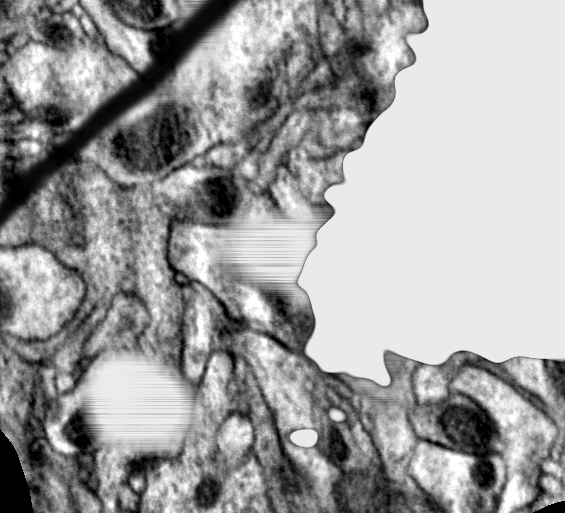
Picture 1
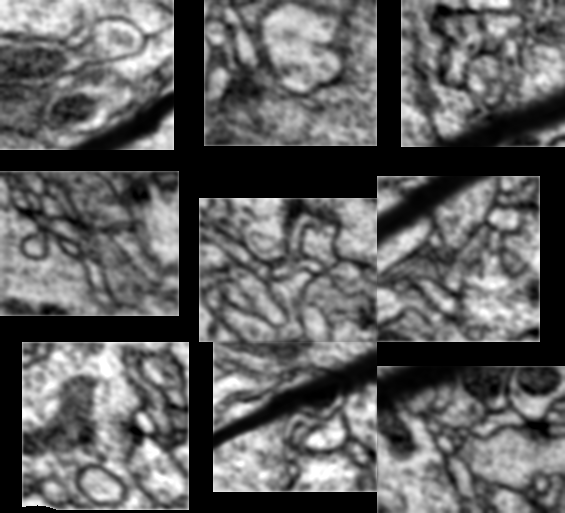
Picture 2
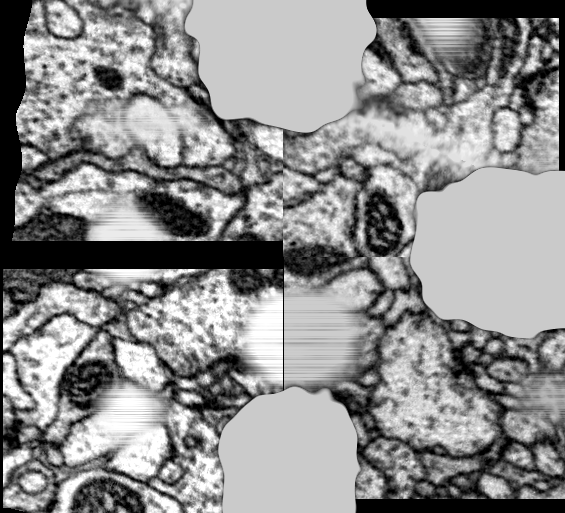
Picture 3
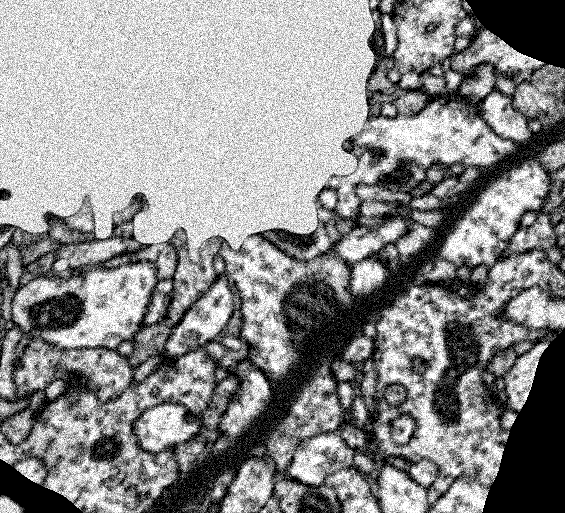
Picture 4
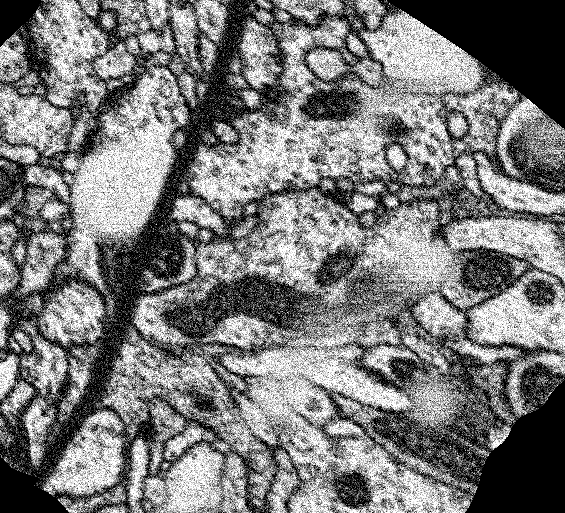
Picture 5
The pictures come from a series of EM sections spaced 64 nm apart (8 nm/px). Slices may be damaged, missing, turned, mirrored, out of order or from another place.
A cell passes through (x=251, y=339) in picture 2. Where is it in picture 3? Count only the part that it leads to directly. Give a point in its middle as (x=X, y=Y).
(x=519, y=454)

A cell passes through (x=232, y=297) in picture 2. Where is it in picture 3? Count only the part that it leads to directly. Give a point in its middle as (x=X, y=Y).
(x=524, y=426)

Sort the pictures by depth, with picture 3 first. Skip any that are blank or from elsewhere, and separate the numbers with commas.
3, 4, 1, 5, 2

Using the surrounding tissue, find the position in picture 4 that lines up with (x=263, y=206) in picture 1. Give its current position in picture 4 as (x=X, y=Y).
(x=339, y=272)

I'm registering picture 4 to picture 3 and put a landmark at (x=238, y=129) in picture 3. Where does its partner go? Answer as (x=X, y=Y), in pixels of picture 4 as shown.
(x=190, y=343)

